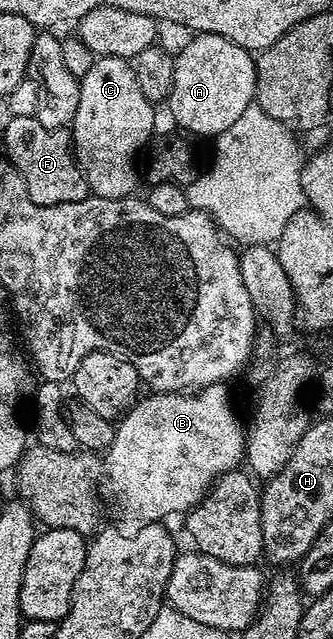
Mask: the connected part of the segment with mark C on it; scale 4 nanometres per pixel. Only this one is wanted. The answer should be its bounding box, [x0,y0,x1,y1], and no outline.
[70,57,156,199]

